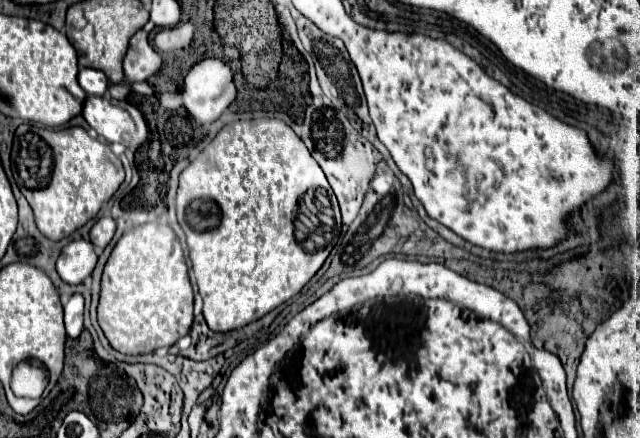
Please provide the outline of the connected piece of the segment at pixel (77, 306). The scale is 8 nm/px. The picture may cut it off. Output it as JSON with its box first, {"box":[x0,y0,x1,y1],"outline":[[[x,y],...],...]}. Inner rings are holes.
{"box":[65,294,85,338],"outline":[[[73,294],[65,304],[65,330],[69,338],[77,338],[83,330],[83,306],[85,300],[81,294]]]}

